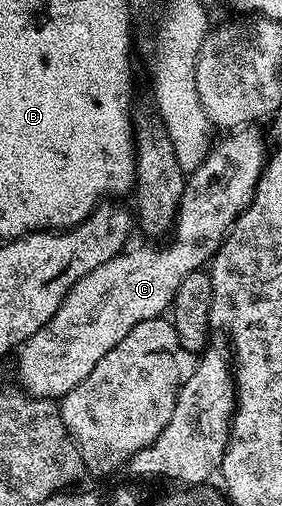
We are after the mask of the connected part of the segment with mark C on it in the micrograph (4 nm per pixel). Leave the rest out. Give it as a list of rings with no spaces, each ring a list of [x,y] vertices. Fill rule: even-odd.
[[[240,127],[225,137],[228,137],[225,141],[217,140],[208,150],[207,159],[195,171],[187,174],[182,203],[176,216],[174,236],[171,238],[173,241],[168,246],[148,243],[152,245],[129,248],[114,259],[102,263],[102,267],[94,267],[90,275],[78,279],[78,283],[70,287],[58,311],[54,311],[52,321],[34,335],[30,335],[30,339],[19,346],[20,358],[16,361],[16,373],[21,381],[19,384],[33,397],[59,399],[74,391],[74,387],[78,387],[78,383],[82,383],[86,375],[94,371],[98,359],[102,359],[106,351],[114,351],[114,347],[118,347],[118,343],[122,343],[122,339],[126,339],[126,335],[130,335],[130,331],[134,331],[138,323],[167,314],[180,281],[186,279],[186,275],[190,275],[194,270],[204,269],[216,256],[224,242],[224,236],[235,223],[236,216],[252,201],[258,179],[264,174],[266,160],[266,137],[265,134],[263,137],[256,127]]]

